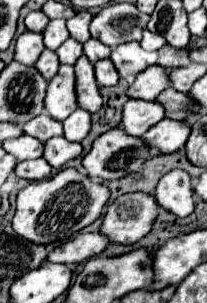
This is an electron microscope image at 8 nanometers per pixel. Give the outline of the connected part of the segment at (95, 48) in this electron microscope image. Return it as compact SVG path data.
M89 39L89 41L83 45L83 53L89 57L91 63L97 63L97 61L101 61L101 59L107 59L107 57L111 55L111 49L109 49L105 43L101 43L99 39Z

